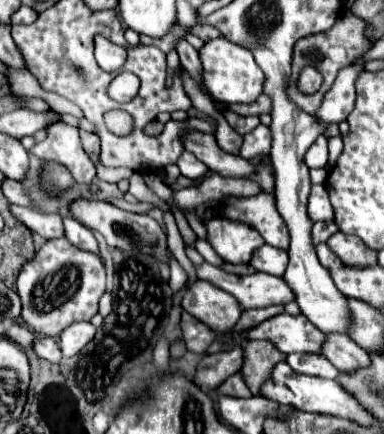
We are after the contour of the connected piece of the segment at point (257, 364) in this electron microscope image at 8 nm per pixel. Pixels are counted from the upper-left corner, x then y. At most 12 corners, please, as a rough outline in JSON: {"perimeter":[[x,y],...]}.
{"perimeter":[[269,341],[243,343],[243,375],[253,395],[277,361]]}

